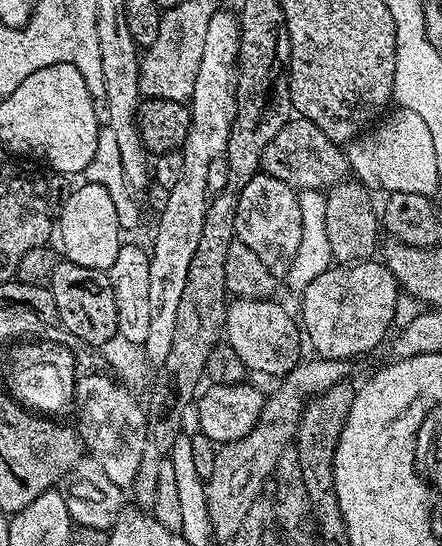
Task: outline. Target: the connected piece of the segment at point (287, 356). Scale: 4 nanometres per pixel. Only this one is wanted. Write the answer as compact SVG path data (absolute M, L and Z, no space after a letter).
M272 298L236 299L236 302L237 307L230 302L229 306L233 311L227 311L233 315L233 331L223 332L225 339L233 339L229 347L235 350L246 370L252 374L261 373L275 377L274 379L288 375L302 358L303 335L296 318L292 318L290 313Z

